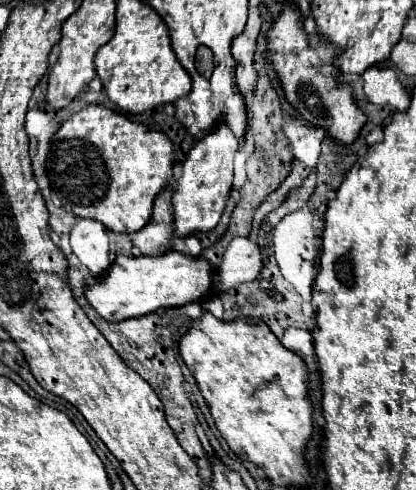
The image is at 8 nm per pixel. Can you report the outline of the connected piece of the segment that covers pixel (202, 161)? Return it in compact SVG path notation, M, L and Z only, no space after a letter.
M219 124L203 140L193 144L187 160L183 162L183 178L177 182L173 192L173 232L177 238L187 238L197 232L209 232L217 226L231 192L233 156L237 152L237 146L237 138L227 128L227 124Z

